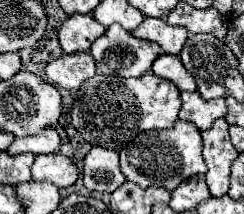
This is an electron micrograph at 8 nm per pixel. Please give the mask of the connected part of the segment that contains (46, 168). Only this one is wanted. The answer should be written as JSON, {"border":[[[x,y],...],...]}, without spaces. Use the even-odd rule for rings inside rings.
{"border":[[[40,154],[32,164],[32,178],[34,180],[48,180],[58,188],[72,186],[78,178],[76,164],[64,154]]]}

